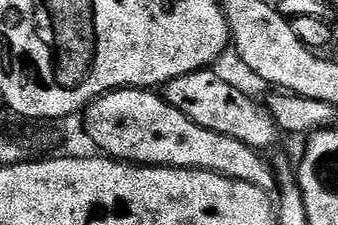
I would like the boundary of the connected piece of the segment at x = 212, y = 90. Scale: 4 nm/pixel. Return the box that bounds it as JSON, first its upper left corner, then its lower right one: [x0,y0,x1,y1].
[160,68,280,151]

